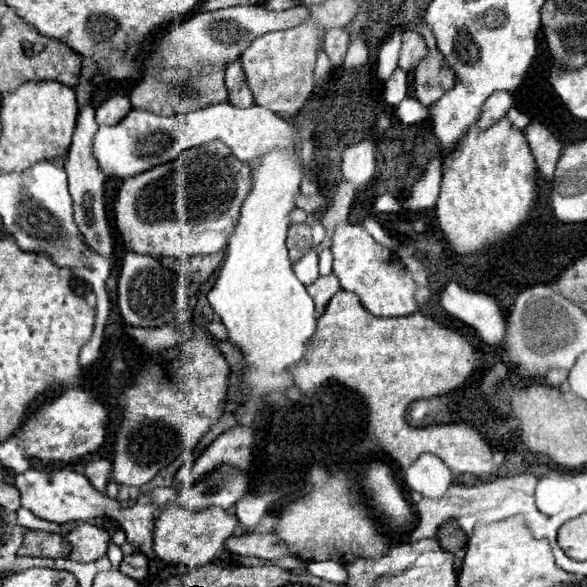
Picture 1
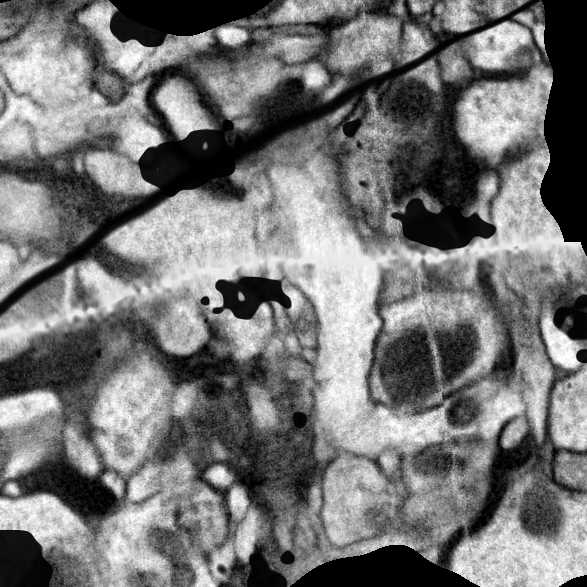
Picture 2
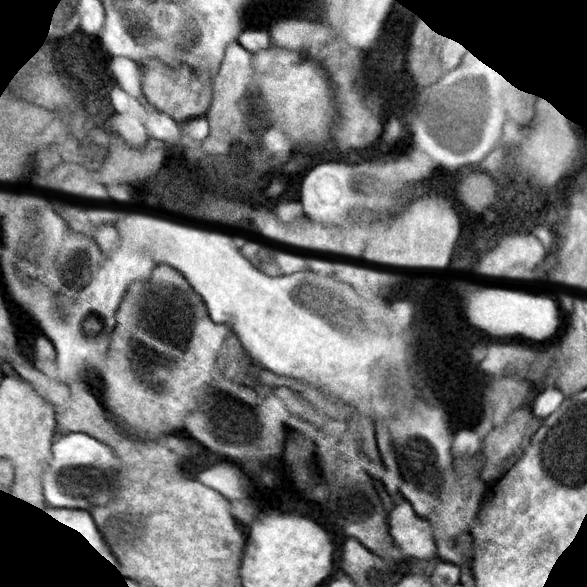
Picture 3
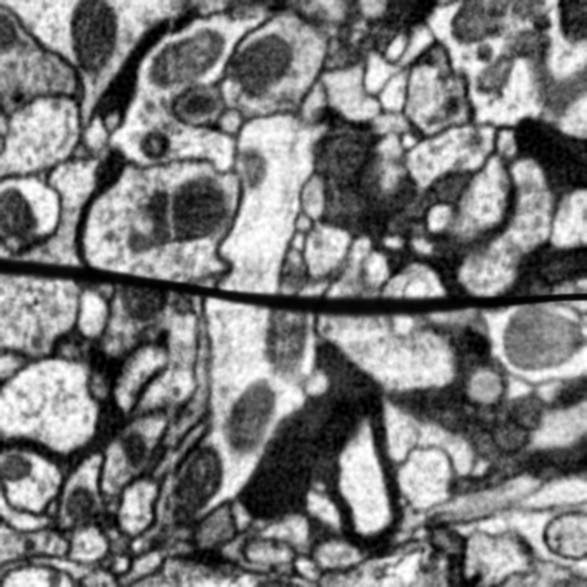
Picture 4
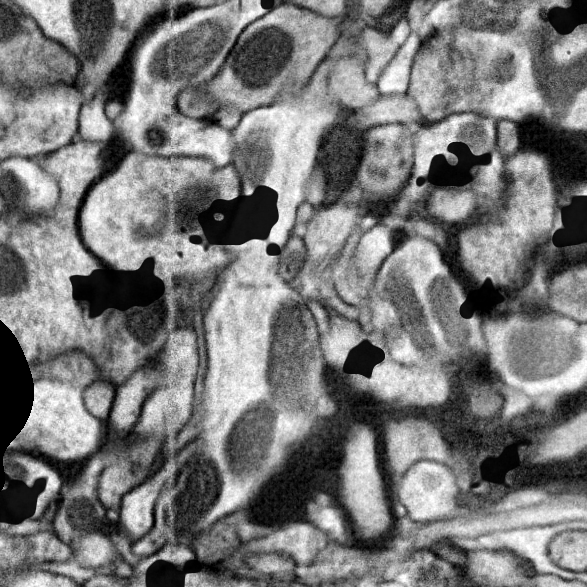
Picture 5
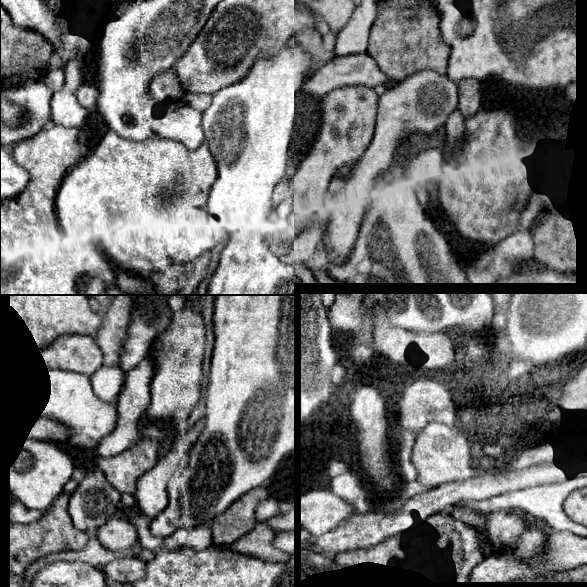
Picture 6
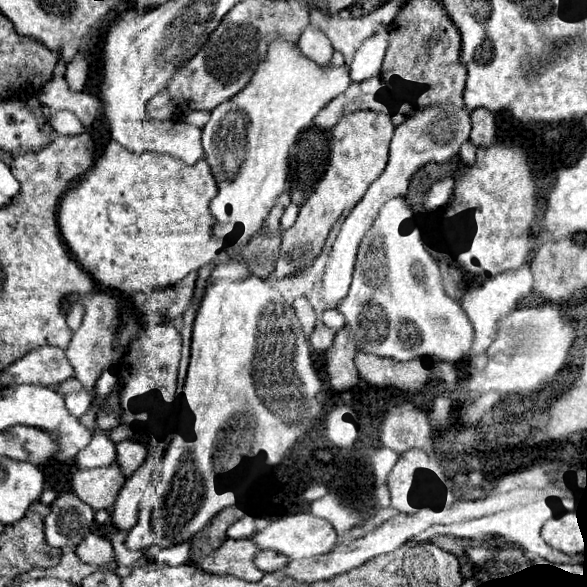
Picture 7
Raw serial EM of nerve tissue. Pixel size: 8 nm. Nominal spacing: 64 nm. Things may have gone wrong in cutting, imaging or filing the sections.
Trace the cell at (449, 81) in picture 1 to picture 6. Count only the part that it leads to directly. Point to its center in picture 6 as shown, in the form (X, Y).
(406, 37)

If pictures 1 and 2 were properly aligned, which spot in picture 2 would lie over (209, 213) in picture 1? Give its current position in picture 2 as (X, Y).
(404, 346)

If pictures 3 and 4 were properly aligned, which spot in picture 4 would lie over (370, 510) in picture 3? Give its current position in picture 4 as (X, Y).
(133, 459)

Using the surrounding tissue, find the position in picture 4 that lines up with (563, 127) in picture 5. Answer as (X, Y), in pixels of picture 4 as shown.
(563, 136)

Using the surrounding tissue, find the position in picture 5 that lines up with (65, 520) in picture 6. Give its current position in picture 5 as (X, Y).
(50, 534)

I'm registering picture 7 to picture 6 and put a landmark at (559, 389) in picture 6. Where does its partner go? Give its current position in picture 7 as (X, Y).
(535, 414)

